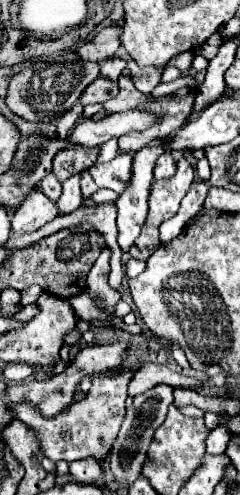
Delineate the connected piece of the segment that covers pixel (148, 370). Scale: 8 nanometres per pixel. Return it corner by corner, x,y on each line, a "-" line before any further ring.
146,363
138,373
136,377
130,381
128,385
128,393
132,397
136,397
138,393
144,393
160,383
166,383
166,385
180,385
180,387
192,387
194,383
200,383
192,377
186,377
170,367
164,367
164,365
154,365
154,363

